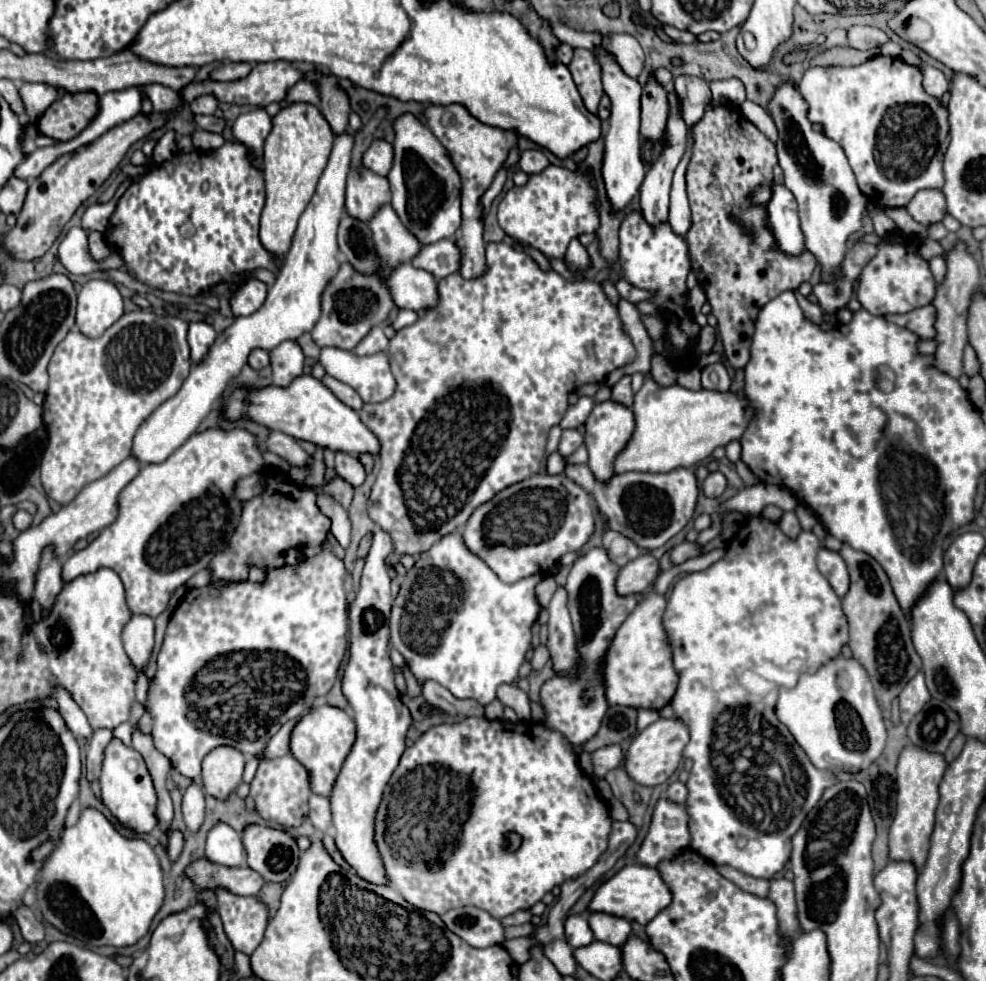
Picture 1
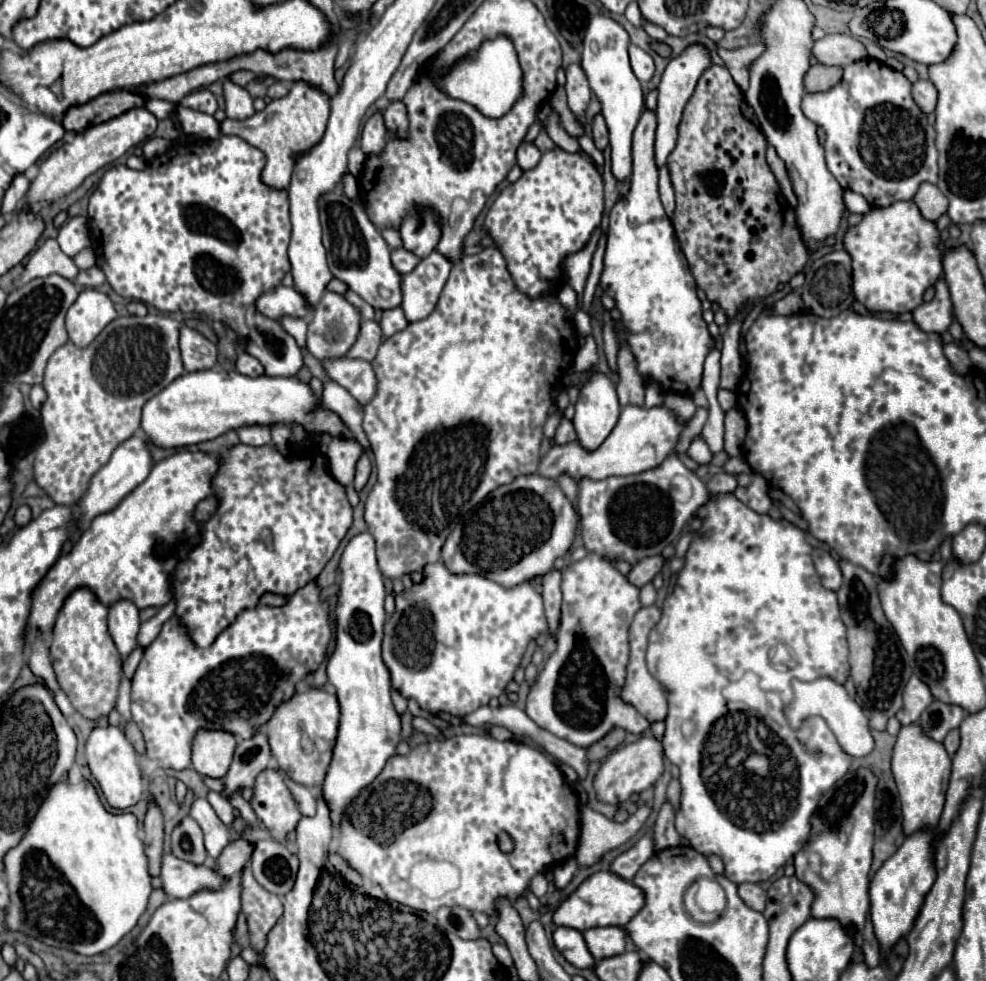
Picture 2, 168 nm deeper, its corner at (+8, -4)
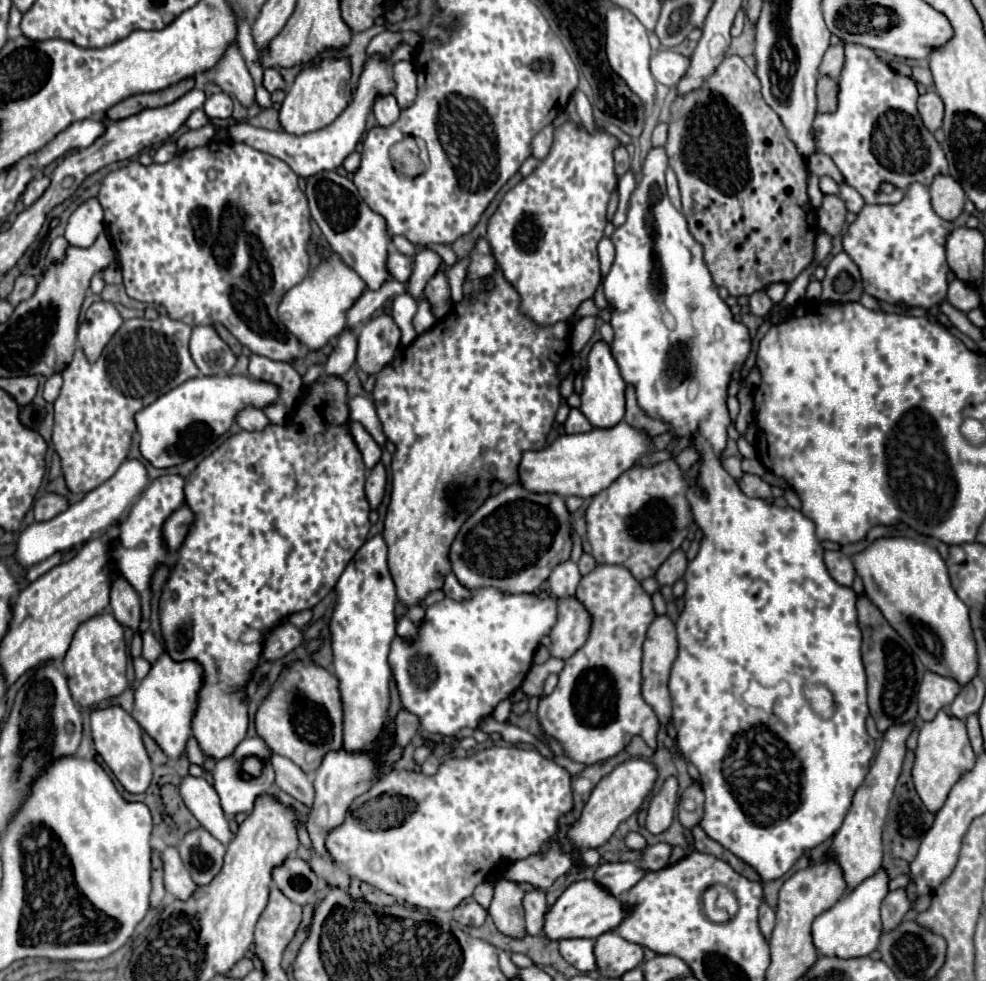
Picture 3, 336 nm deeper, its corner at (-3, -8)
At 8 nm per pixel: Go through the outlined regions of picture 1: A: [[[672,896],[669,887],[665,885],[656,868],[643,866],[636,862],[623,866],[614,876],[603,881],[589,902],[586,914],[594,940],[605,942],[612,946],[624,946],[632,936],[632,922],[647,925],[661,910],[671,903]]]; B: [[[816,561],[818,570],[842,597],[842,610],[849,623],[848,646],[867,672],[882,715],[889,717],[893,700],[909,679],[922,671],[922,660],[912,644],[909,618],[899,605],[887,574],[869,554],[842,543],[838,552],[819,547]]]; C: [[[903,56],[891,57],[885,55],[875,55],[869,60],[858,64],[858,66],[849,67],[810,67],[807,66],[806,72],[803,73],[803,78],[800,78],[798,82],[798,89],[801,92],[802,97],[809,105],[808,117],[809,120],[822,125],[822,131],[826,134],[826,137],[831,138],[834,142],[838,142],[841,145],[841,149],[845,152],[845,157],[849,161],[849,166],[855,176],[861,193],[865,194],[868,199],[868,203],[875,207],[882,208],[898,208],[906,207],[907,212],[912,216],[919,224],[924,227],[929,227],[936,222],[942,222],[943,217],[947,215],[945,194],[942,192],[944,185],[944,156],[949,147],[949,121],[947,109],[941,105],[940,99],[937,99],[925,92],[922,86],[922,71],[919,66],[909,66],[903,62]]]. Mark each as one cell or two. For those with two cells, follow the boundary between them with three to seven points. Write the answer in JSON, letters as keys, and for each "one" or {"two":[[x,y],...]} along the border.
{"A":{"two":[[588,915],[594,912],[604,912],[624,917],[630,923]]},"B":{"two":[[840,551],[840,556],[849,574],[848,588],[841,596]]},"C":{"two":[[941,189],[921,189],[908,202],[907,206]]}}

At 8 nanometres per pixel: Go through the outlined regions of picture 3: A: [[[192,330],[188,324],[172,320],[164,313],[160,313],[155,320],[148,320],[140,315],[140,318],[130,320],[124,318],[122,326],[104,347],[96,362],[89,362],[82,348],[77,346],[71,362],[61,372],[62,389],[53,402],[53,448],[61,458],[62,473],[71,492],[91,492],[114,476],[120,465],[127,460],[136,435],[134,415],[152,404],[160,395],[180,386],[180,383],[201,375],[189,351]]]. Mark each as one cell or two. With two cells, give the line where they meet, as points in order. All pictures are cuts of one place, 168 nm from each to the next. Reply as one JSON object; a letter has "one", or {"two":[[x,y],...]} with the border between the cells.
{"A":"one"}

